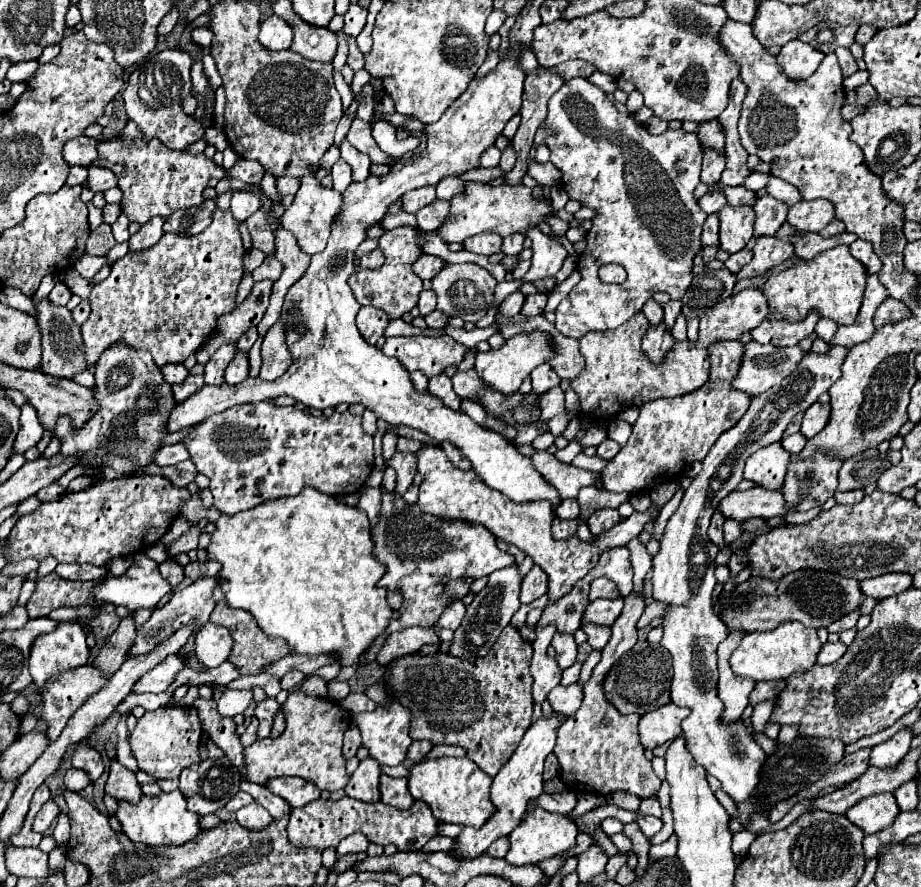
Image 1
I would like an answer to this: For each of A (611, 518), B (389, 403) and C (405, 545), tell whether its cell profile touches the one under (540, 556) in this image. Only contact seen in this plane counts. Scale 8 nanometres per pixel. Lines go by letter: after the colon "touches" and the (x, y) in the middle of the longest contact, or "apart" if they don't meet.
A: touches (608, 530)
B: touches (506, 494)
C: touches (456, 519)

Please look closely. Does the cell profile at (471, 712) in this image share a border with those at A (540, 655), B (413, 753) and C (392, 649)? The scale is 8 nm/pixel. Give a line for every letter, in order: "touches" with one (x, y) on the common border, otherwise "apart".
A: touches (531, 674)
B: touches (424, 741)
C: touches (401, 656)

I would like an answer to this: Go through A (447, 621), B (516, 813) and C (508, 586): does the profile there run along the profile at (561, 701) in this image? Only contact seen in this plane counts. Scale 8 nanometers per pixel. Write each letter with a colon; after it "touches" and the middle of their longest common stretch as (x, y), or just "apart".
A: apart
B: touches (560, 712)
C: apart

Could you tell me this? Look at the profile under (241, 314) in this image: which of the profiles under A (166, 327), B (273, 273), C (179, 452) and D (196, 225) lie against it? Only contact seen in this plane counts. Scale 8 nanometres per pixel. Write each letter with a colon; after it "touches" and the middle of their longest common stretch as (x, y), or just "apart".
A: touches (215, 327)
B: touches (264, 280)
C: apart
D: apart

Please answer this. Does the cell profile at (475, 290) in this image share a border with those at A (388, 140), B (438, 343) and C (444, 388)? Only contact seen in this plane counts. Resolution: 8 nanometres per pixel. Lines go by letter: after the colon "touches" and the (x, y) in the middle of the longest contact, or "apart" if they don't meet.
A: apart
B: apart
C: apart

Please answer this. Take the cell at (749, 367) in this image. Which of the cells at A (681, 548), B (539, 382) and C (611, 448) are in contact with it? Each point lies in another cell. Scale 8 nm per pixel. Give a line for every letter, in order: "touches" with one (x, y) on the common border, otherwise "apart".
A: touches (781, 381)
B: apart
C: apart

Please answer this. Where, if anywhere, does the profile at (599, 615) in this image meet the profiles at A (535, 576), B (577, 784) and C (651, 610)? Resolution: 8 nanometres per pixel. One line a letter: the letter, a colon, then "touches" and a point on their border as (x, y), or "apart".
A: apart
B: touches (620, 612)
C: apart

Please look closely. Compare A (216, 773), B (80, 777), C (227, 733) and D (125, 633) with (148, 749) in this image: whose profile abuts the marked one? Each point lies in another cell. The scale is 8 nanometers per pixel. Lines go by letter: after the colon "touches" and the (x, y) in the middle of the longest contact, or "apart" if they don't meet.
A: touches (187, 766)
B: apart
C: touches (199, 717)
D: apart

